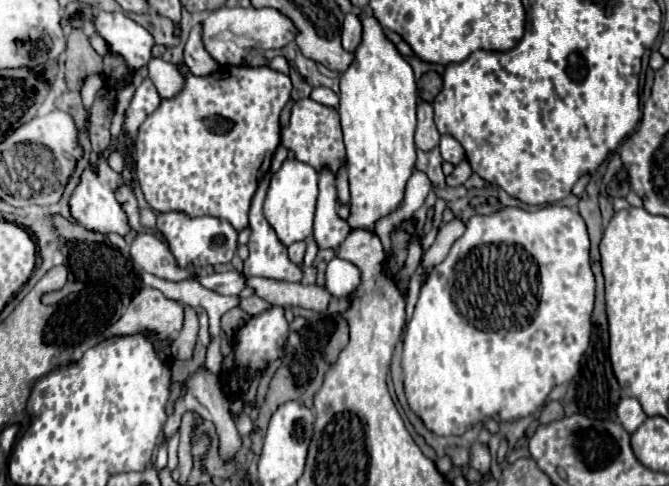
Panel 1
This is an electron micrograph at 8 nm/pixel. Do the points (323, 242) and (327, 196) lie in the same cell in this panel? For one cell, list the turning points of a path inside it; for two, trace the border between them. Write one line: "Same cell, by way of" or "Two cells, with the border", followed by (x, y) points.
Same cell, by way of (321, 241)

